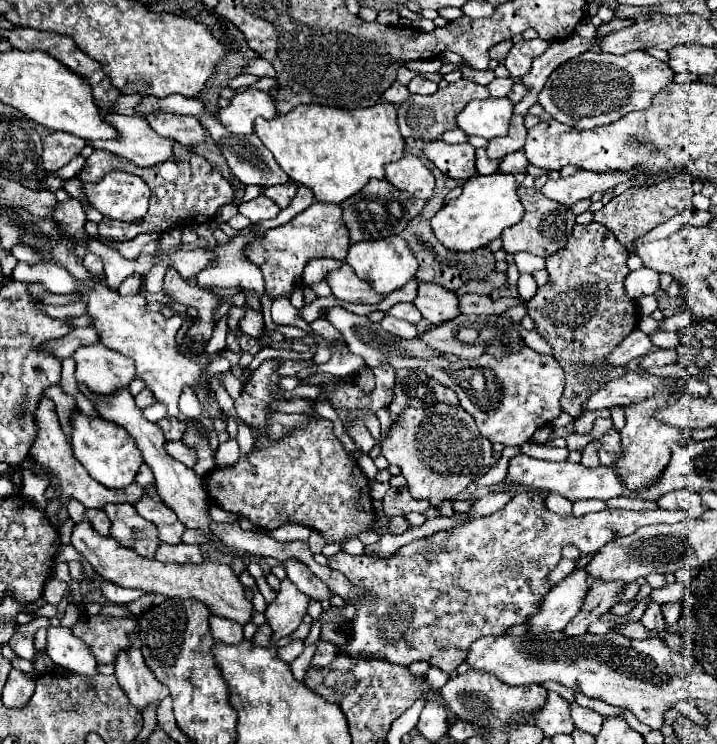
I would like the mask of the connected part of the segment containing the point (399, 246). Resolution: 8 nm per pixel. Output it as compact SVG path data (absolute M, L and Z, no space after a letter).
M388 237L388 239L376 239L376 241L360 241L350 245L350 251L344 259L352 271L366 283L370 283L370 287L380 293L380 295L388 295L400 287L404 287L410 279L414 279L416 269L418 269L418 261L412 253L412 249L398 237Z

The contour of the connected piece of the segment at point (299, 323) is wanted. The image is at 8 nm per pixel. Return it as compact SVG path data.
M280 296L272 301L271 316L275 324L296 326L308 333L312 333L309 323L300 317L289 299Z

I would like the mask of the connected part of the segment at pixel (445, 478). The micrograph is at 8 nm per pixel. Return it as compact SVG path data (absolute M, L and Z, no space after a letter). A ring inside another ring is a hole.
M448 403L430 405L428 409L406 409L396 417L388 433L378 439L378 445L388 463L402 469L412 497L426 499L432 507L446 499L456 499L468 483L478 481L494 463L492 443L480 435L474 417Z

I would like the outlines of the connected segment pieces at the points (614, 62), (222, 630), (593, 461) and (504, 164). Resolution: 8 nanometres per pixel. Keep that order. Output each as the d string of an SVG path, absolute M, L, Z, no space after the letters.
M588 51L552 71L538 95L538 103L546 109L546 113L568 127L592 129L598 125L614 123L630 111L646 109L652 103L652 97L670 85L672 79L672 69L646 51L624 55Z
M212 615L210 617L210 633L212 633L214 639L224 641L224 643L232 643L232 645L244 639L242 625L240 623L228 621L228 619L218 617L218 615Z
M596 441L588 443L584 453L582 453L582 459L580 459L580 465L584 467L596 467L600 461L598 461L598 455L596 455Z
M516 151L516 153L508 153L508 157L504 157L504 159L500 161L498 171L500 171L500 173L510 173L510 175L514 175L516 183L520 185L522 177L526 175L526 167L528 167L528 161L526 161L524 153L522 153L522 151Z

